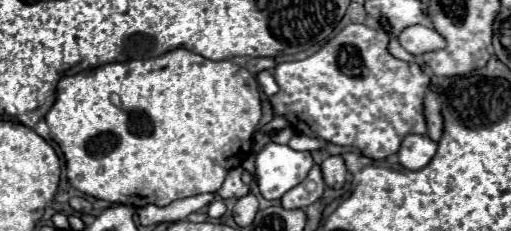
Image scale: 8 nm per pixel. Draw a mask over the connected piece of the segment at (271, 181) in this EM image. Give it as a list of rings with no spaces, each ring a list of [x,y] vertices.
[[[268,142],[256,156],[254,166],[260,194],[266,200],[278,200],[308,176],[314,160],[308,150],[298,152],[290,146]]]

